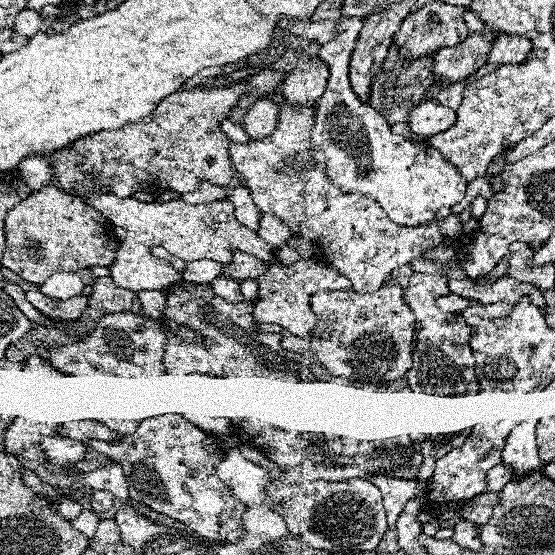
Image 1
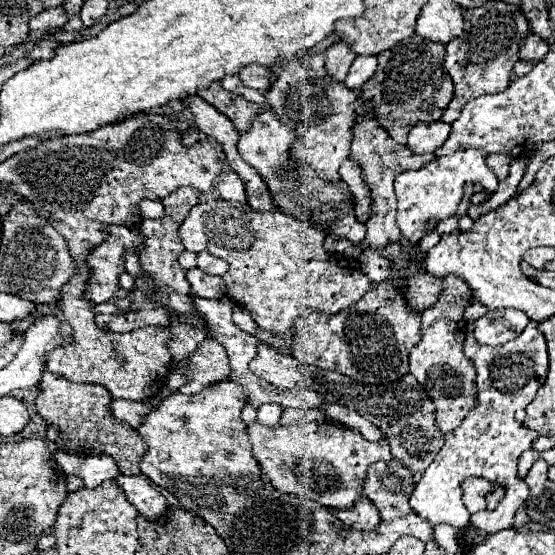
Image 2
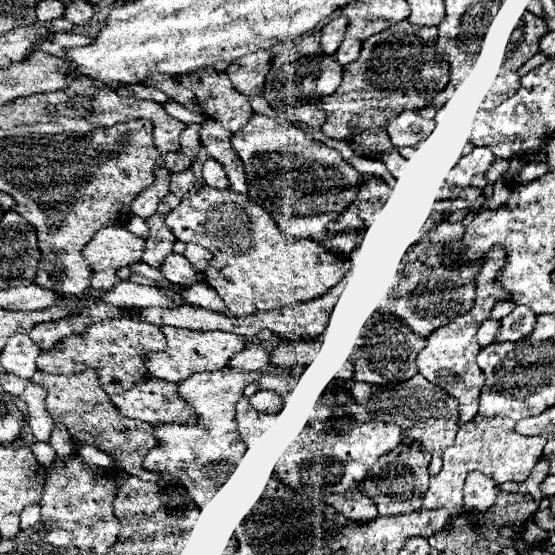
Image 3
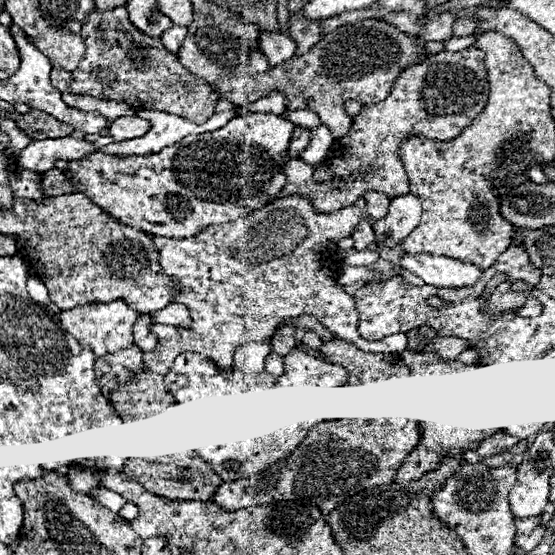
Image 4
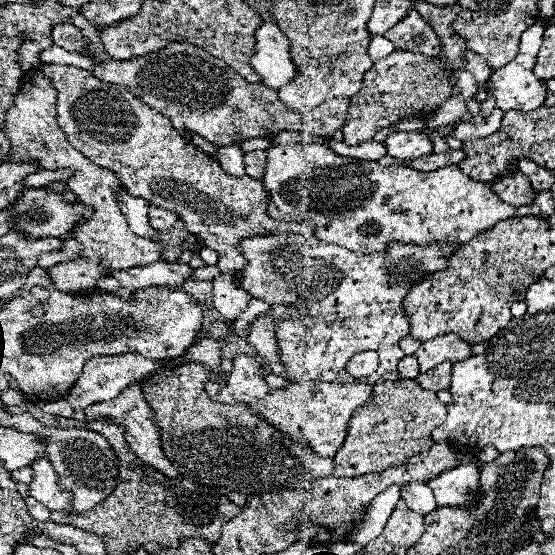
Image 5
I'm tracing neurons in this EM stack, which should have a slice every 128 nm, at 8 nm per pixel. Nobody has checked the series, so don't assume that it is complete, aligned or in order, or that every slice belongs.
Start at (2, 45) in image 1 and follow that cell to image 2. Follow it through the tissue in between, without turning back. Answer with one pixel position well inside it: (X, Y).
(46, 49)

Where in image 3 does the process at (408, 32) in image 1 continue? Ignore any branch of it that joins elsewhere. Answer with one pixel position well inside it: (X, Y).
(428, 1)

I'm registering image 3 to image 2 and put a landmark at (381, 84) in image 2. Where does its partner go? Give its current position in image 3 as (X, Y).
(363, 73)

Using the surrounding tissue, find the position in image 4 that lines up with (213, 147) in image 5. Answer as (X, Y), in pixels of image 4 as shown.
(336, 124)

